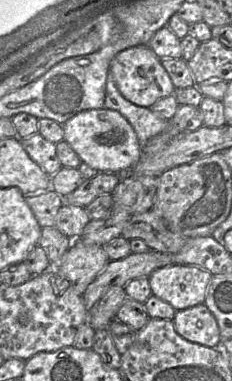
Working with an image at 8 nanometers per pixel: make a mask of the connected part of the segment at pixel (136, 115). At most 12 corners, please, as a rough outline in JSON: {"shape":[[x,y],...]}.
{"shape":[[110,71],[104,107],[118,111],[141,147],[171,123],[151,108],[137,106],[117,89]]}

